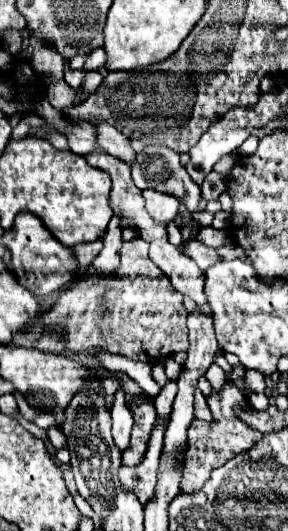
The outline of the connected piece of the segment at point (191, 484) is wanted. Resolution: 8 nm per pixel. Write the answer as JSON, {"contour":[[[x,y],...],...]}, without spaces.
{"contour":[[[226,384],[222,394],[212,394],[208,398],[208,406],[212,410],[212,416],[214,416],[214,422],[204,422],[204,420],[194,420],[190,430],[188,430],[188,440],[190,440],[190,448],[186,452],[186,464],[184,464],[184,470],[182,470],[182,482],[180,482],[180,490],[190,494],[190,492],[196,492],[198,488],[202,488],[202,484],[210,478],[210,472],[214,468],[220,468],[224,466],[230,458],[234,458],[236,454],[248,450],[250,446],[254,446],[254,442],[258,442],[262,438],[260,432],[254,432],[250,426],[244,424],[242,420],[234,414],[232,406],[239,404],[243,408],[246,408],[248,402],[246,397],[236,390],[234,386]]]}

